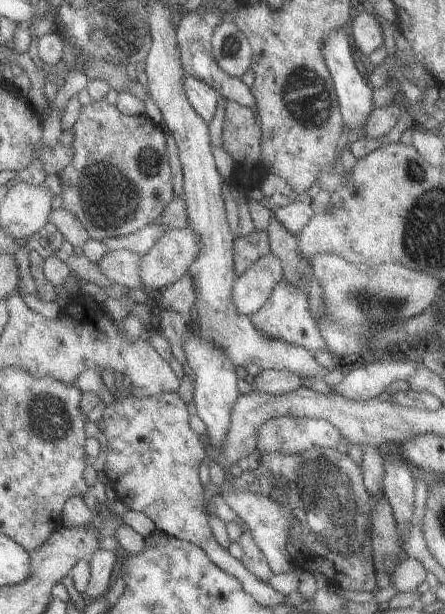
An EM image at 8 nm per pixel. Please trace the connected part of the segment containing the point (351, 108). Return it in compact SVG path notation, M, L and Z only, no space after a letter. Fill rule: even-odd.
M341 28L332 33L322 47L322 54L334 85L334 92L343 125L347 126L349 131L351 131L364 129L365 122L374 108L372 102L374 90L366 80L363 80L355 66L348 36L349 31L347 28Z

